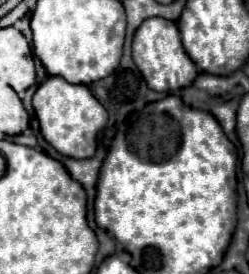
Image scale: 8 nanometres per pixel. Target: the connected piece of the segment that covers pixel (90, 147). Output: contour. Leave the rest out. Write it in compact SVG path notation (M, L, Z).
M59 76L47 78L33 96L33 110L41 124L43 138L63 156L85 160L93 158L97 148L97 134L107 124L107 110L95 100L83 84L69 84Z

